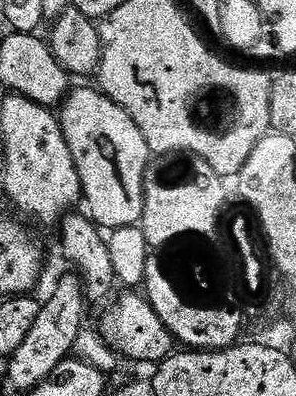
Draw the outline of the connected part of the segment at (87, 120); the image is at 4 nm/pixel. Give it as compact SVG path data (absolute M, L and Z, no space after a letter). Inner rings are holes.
M91 85L75 86L69 92L60 104L60 122L64 141L68 141L74 168L82 182L82 199L89 218L107 232L141 224L148 178L146 166L152 160L152 152L136 121L128 117L119 103Z

